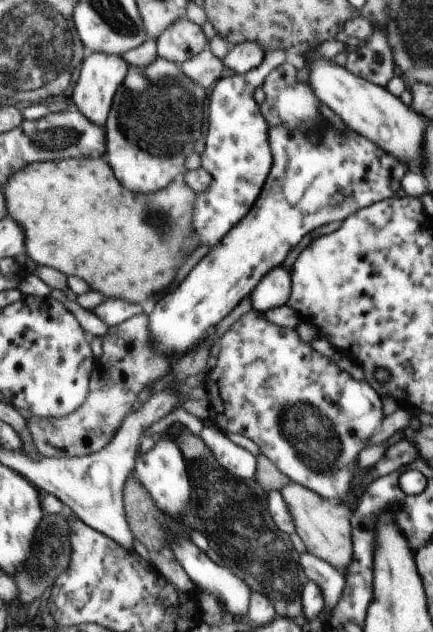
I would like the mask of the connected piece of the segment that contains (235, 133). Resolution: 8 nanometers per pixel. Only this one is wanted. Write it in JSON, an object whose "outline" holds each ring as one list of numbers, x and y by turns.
{"outline":[[276,49,267,50,264,53,262,62,256,68,240,74,224,73,214,84,209,96,208,108,206,109,208,112,208,130,206,138,204,138,204,149,199,156,202,168,210,173,211,181,208,188,196,193,193,218,191,220,199,244,207,244,209,250,220,239,226,238,227,232,236,226,239,220,242,220,243,216,250,210,268,176,270,166,272,166,266,122,263,116,260,116,261,112,258,112,256,102,252,100,252,90,256,86,261,86,270,72,286,62,286,52,282,49]]}

